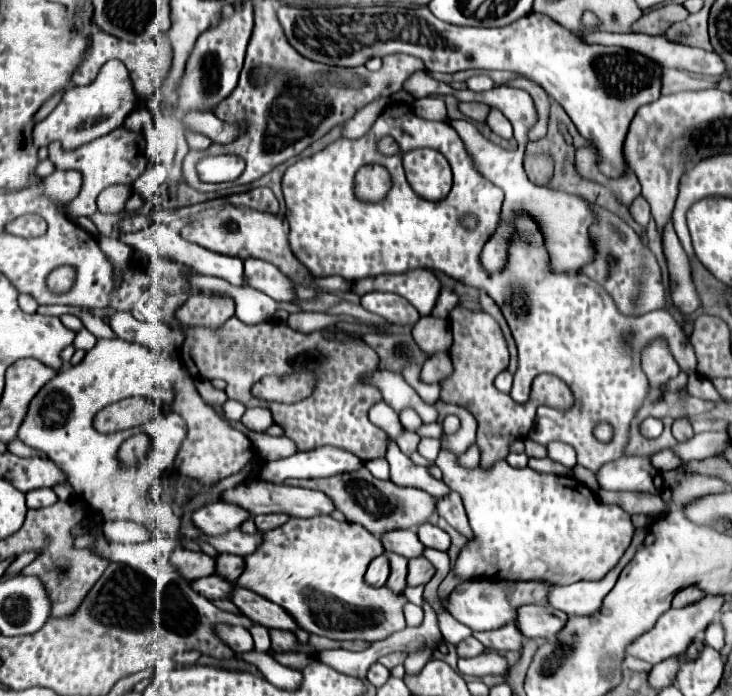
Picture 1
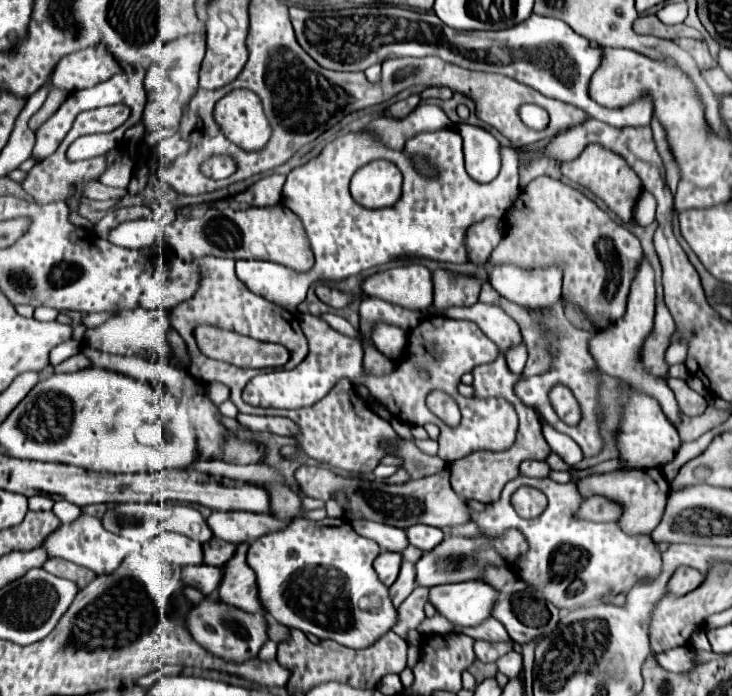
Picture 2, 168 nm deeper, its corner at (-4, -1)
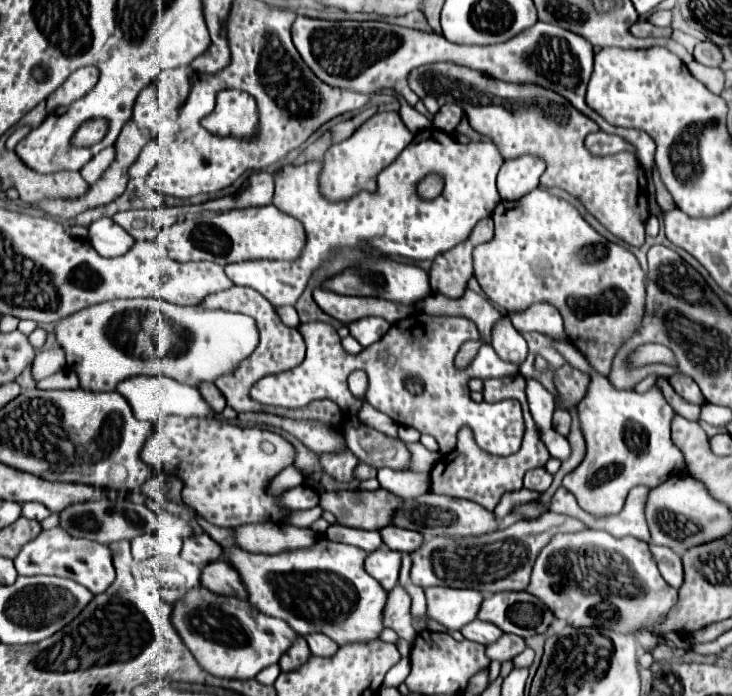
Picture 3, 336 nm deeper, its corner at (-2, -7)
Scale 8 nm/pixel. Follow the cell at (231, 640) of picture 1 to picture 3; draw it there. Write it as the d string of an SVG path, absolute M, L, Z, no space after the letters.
M206 588L186 590L186 594L174 604L172 624L204 670L220 678L240 680L254 678L262 668L278 662L298 636L284 620L260 614L250 602L224 598Z

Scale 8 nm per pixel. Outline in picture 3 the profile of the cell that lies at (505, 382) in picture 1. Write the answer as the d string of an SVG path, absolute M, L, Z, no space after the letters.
M504 316L492 332L492 348L496 350L496 354L506 360L512 362L516 366L520 366L526 358L528 358L528 344L522 338L522 334L508 322L508 316Z

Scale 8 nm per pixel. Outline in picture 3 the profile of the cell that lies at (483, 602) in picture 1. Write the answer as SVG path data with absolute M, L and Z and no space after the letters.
M428 588L428 618L440 622L448 630L460 630L468 622L476 620L484 596L478 590L456 588Z

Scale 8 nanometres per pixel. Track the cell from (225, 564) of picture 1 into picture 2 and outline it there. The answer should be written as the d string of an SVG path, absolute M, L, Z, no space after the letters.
M212 538L210 544L204 544L202 546L202 554L204 554L204 564L210 564L210 566L218 566L222 568L236 552L236 546L228 544L228 542L222 542L218 538Z

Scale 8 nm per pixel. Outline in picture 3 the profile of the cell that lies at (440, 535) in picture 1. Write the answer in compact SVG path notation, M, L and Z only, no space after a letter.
M386 526L384 530L380 530L380 534L382 534L384 544L388 548L398 550L398 552L406 552L406 554L412 554L424 542L424 536L420 532L404 530L404 528L396 528L396 526Z

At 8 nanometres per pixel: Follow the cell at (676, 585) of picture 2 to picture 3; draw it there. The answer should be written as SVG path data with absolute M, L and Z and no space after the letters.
M652 546L652 554L656 558L662 578L672 588L680 588L684 584L684 566L682 566L680 556L676 556L672 550L668 550L664 546Z

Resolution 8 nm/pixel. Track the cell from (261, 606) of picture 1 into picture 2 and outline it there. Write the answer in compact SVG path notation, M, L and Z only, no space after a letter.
M240 544L236 548L234 560L230 560L226 568L222 568L222 584L218 588L218 598L244 612L266 614L258 600L256 574L246 564L246 552L248 552L248 544Z

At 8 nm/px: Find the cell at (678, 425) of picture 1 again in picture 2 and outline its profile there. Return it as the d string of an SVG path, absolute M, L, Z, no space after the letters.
M670 378L668 386L676 394L676 400L680 404L682 414L686 414L686 416L698 416L698 414L702 414L706 410L706 406L708 406L706 398L700 396L698 392L694 392L692 388L688 388L688 384L684 380Z

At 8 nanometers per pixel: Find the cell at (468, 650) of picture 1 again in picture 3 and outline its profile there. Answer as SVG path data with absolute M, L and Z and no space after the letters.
M502 634L500 642L494 642L492 646L486 648L486 656L490 660L506 662L506 660L512 660L514 656L518 656L524 648L526 648L526 644L522 638L516 638L514 634Z

